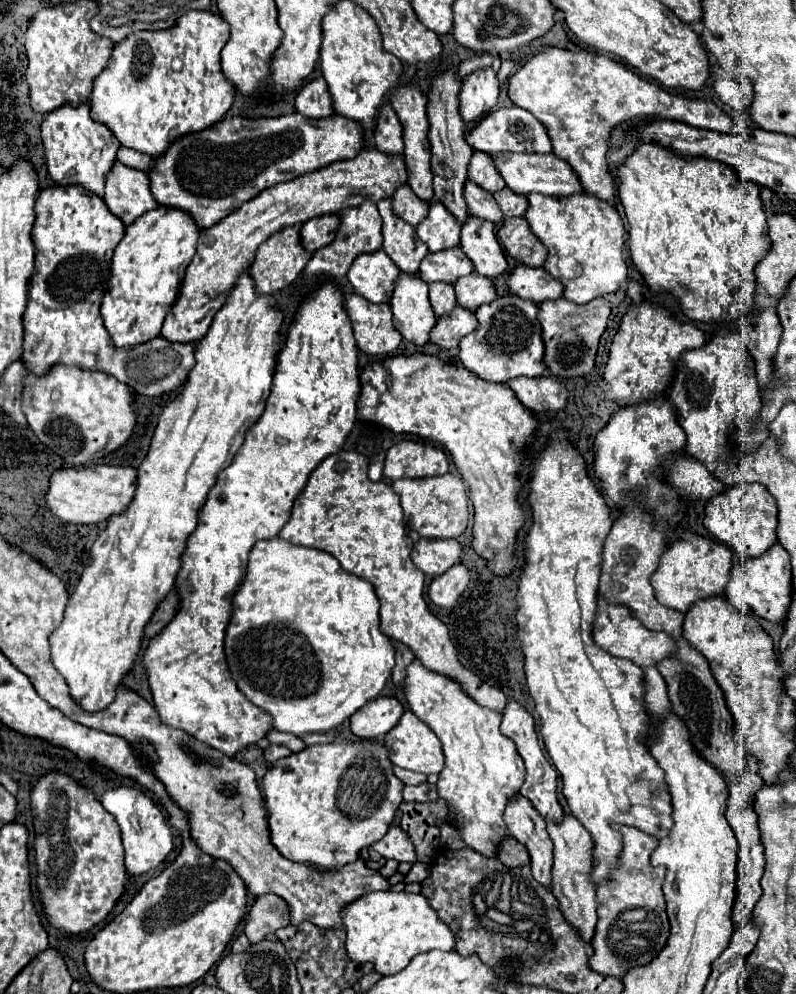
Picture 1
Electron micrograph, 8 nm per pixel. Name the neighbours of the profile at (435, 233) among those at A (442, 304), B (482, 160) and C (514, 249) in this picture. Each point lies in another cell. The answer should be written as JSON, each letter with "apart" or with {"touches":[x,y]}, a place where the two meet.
{"A":"apart","B":"apart","C":"apart"}

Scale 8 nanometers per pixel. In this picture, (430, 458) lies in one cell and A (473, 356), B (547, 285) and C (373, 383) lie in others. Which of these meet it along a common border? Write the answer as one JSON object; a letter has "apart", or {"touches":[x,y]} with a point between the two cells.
{"A":"apart","B":"apart","C":{"touches":[431,443]}}

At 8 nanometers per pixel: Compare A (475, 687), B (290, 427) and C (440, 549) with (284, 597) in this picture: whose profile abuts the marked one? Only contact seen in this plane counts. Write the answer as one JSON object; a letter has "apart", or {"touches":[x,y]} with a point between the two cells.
{"A":{"touches":[349,573]},"B":{"touches":[224,638]},"C":"apart"}

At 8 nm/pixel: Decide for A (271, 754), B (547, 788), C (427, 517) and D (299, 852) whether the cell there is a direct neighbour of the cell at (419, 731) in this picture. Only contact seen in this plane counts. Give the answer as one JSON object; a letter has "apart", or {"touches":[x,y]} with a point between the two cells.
{"A":"apart","B":"apart","C":"apart","D":{"touches":[388,752]}}

